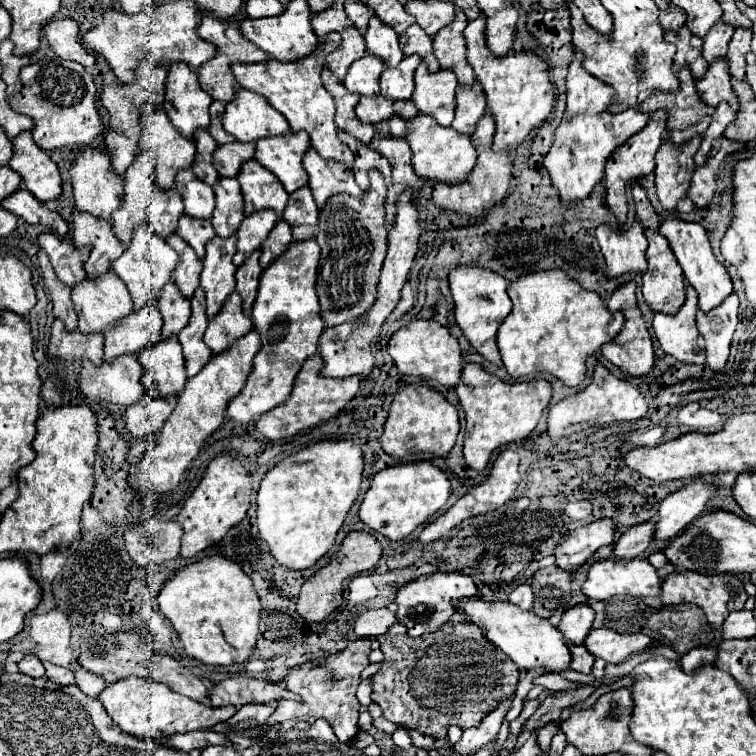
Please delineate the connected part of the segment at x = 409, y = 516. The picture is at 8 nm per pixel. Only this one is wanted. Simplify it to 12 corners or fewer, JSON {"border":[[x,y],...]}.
{"border":[[407,462],[375,474],[361,522],[397,542],[449,498],[445,472]]}

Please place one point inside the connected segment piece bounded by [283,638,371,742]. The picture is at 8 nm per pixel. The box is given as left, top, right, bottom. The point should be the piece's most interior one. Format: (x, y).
(327, 689)

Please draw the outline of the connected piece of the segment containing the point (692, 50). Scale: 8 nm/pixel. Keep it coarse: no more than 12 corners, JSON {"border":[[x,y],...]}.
{"border":[[687,26],[677,30],[675,64],[689,66],[699,78],[707,64],[701,56],[703,38]]}

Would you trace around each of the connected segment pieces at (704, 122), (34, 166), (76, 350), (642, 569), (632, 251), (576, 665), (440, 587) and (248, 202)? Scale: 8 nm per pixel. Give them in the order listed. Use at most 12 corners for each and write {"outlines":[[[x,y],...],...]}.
{"outlines":[[[679,70],[675,94],[653,94],[641,112],[665,108],[675,144],[703,134],[709,108],[695,90],[691,70]],[[31,132],[13,138],[13,168],[41,202],[61,194],[55,162]],[[53,322],[49,354],[103,362],[103,334]],[[643,558],[595,560],[591,600],[657,596],[661,578]],[[597,226],[609,278],[645,272],[643,226]],[[569,642],[571,670],[591,674],[595,656]],[[459,572],[419,576],[397,590],[409,636],[435,632],[477,586]],[[255,158],[237,180],[245,216],[271,208],[281,216],[289,194]]]}

